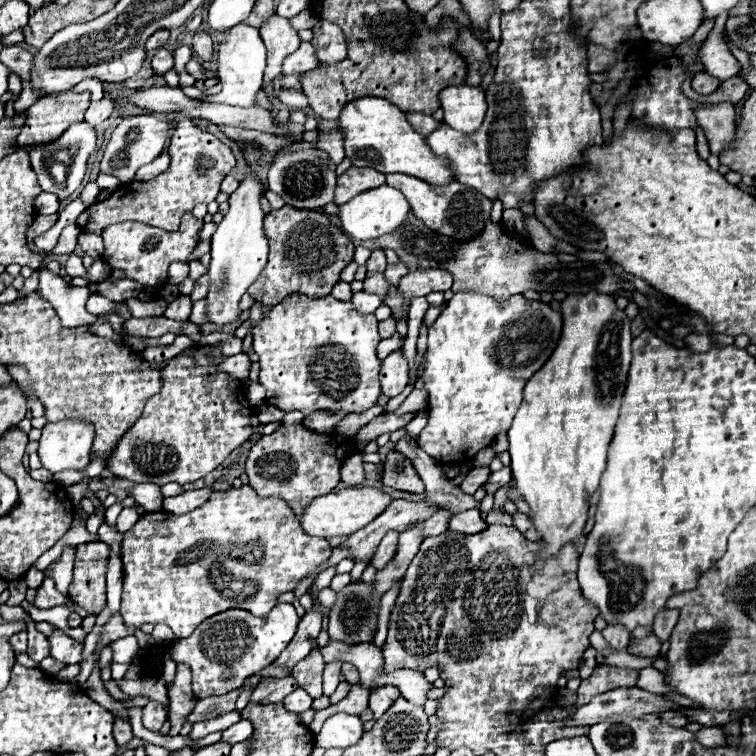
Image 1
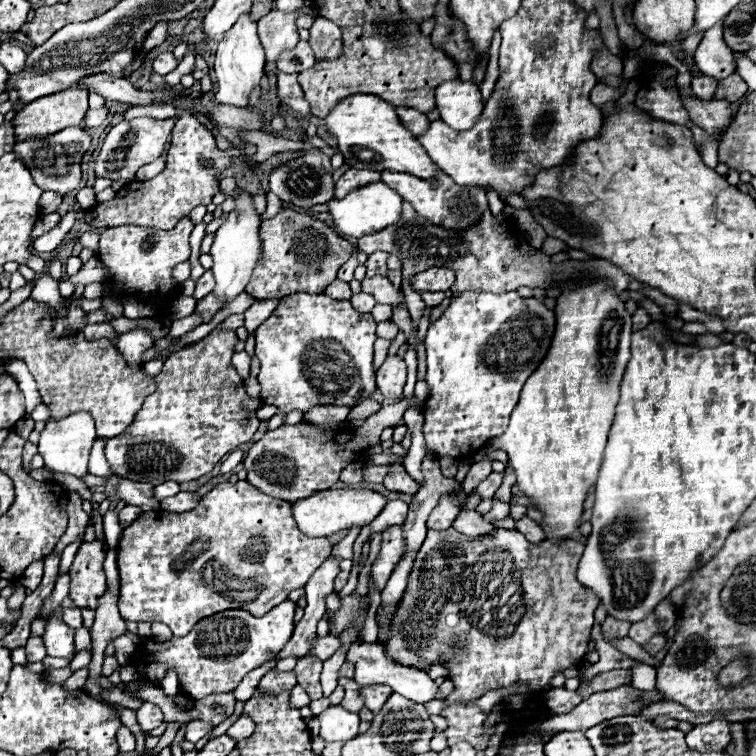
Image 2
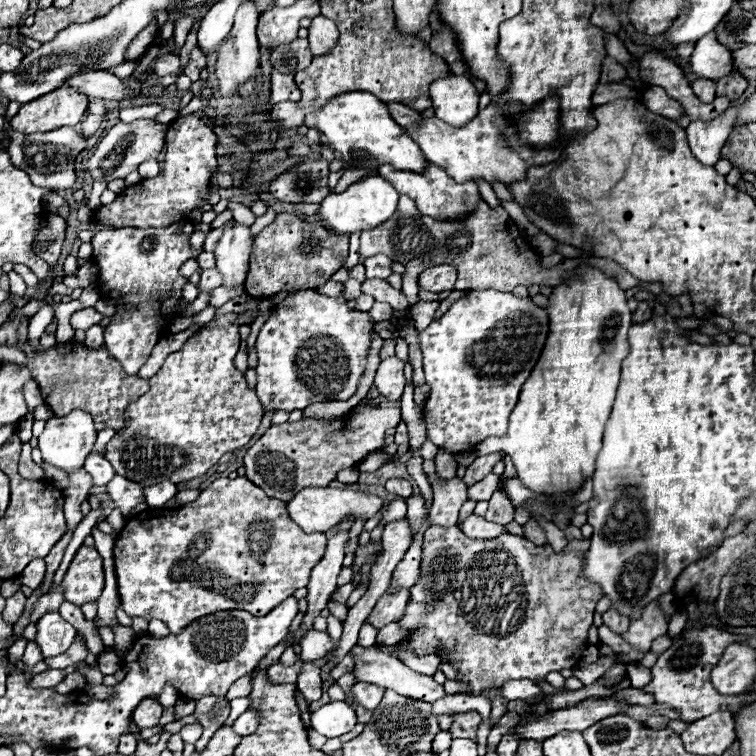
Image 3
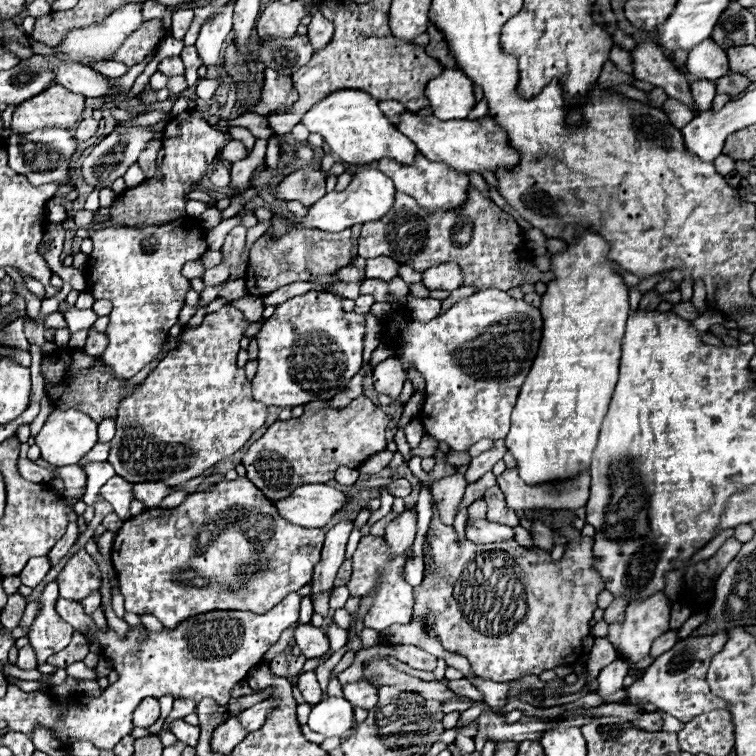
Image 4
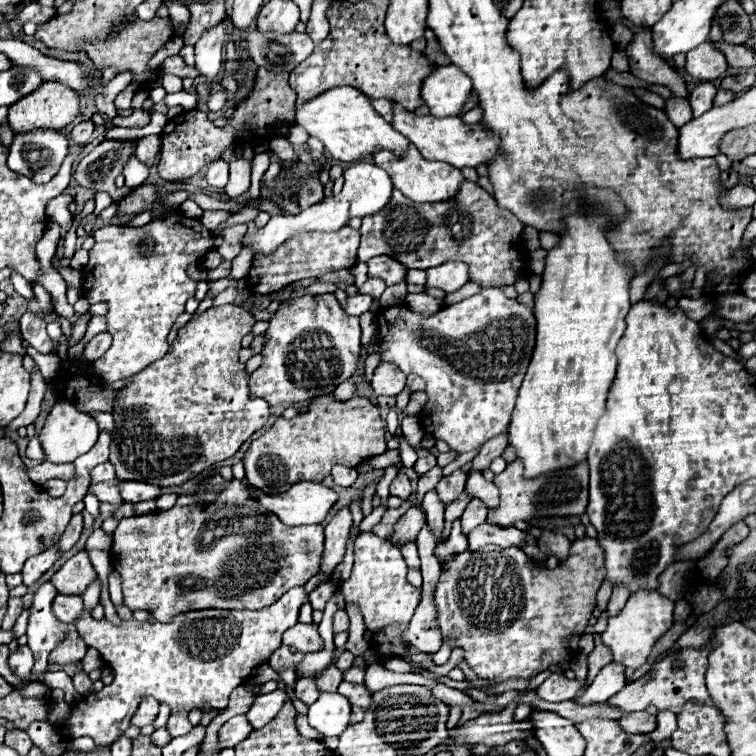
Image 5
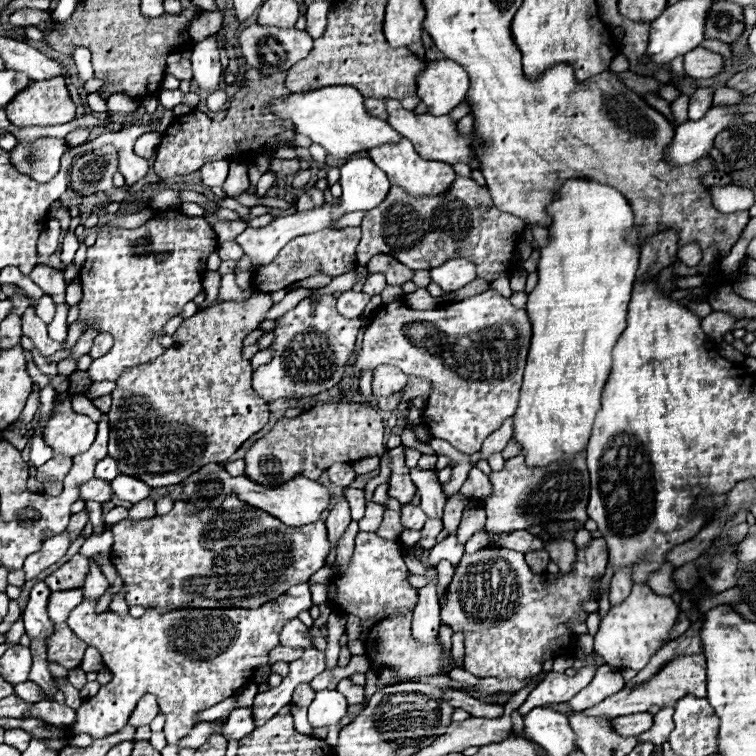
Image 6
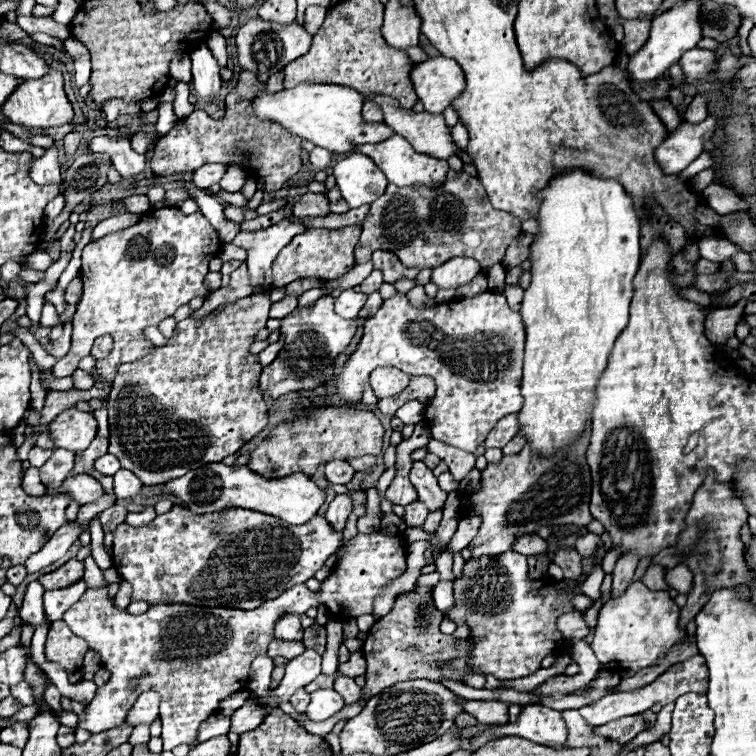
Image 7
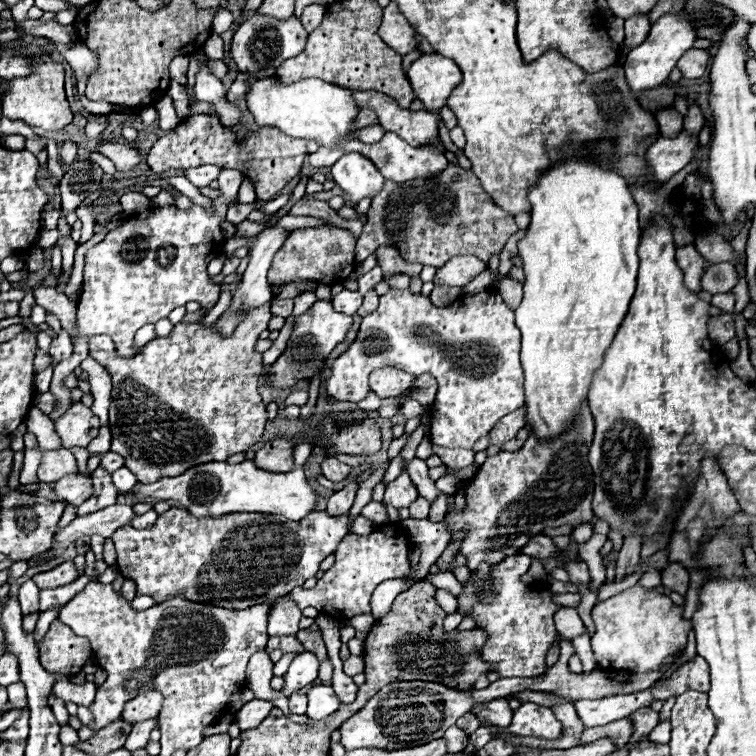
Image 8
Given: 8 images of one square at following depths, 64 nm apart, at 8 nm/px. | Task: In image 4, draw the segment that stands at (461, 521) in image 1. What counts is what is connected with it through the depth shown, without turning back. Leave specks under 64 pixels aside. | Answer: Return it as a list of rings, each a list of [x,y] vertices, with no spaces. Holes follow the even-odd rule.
[[[476,520],[466,524],[466,538],[474,544],[490,544],[490,542],[506,542],[514,540],[514,528],[498,522]]]

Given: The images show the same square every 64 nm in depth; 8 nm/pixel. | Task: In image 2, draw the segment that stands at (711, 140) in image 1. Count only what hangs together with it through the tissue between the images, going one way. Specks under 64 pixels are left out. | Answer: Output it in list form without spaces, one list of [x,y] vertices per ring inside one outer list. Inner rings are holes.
[[[676,88],[676,94],[684,102],[684,108],[690,114],[690,120],[704,130],[720,132],[726,130],[732,120],[732,108],[728,100],[698,100]]]

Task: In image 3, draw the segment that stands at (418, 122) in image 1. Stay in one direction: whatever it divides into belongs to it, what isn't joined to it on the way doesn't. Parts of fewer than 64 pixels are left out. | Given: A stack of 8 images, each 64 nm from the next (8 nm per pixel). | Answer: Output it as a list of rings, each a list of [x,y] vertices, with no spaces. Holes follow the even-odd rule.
[[[390,102],[390,104],[386,104],[386,106],[388,106],[388,112],[390,112],[392,120],[394,120],[396,124],[400,124],[402,128],[406,128],[406,126],[414,126],[414,124],[420,120],[420,112],[412,110],[412,108],[404,106],[404,104]]]

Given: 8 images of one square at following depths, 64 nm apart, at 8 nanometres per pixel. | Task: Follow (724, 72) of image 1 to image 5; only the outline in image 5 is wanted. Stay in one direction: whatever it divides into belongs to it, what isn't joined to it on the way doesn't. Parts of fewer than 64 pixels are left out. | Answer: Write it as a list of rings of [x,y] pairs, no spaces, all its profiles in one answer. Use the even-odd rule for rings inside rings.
[[[710,42],[700,44],[696,50],[686,54],[686,72],[698,80],[714,80],[728,68],[726,58]]]

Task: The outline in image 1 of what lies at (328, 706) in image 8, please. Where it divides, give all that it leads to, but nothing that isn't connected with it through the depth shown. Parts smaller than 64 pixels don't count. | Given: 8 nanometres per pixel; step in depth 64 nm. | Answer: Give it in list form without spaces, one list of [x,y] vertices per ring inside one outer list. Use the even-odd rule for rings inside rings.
[[[338,712],[326,718],[320,734],[316,736],[316,744],[322,748],[344,748],[352,746],[352,742],[360,740],[362,734],[362,720],[354,714]]]

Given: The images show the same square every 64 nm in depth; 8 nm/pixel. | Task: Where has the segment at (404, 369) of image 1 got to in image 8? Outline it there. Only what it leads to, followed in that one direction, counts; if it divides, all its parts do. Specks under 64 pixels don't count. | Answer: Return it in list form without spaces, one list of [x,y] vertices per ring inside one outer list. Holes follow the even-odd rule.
[[[378,368],[370,374],[370,388],[380,398],[394,398],[412,388],[414,376],[396,368]]]

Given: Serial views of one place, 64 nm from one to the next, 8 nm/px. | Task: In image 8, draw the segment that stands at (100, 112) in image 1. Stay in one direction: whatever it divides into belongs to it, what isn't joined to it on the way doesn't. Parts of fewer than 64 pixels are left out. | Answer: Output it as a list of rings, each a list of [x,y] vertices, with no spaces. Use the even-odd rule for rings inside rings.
[[[64,142],[62,144],[62,148],[60,148],[60,158],[62,158],[62,166],[64,168],[70,168],[72,164],[74,164],[74,160],[76,160],[76,144],[74,142]]]

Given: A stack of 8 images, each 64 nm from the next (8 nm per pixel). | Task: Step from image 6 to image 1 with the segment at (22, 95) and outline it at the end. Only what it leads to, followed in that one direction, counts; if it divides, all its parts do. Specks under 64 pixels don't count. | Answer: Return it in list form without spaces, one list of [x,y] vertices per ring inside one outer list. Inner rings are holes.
[[[64,92],[38,98],[24,112],[24,126],[18,134],[18,146],[34,146],[52,142],[68,126],[84,120],[84,112],[90,106],[90,92]]]

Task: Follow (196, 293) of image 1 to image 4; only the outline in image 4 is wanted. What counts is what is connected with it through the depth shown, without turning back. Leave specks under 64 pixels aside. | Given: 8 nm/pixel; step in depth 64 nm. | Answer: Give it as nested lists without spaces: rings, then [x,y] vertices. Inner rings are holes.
[[[218,264],[218,266],[214,266],[214,268],[208,268],[208,270],[204,272],[204,276],[202,276],[202,280],[204,280],[206,286],[220,284],[220,282],[224,282],[226,278],[228,278],[228,266],[224,266],[224,264]]]

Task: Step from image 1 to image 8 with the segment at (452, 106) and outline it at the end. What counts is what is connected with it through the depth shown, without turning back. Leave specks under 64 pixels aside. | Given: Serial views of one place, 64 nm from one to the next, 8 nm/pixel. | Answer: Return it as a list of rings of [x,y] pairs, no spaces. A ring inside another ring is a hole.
[[[422,54],[412,62],[406,76],[426,110],[440,110],[446,106],[452,88],[462,82],[462,72],[456,62],[440,54]]]

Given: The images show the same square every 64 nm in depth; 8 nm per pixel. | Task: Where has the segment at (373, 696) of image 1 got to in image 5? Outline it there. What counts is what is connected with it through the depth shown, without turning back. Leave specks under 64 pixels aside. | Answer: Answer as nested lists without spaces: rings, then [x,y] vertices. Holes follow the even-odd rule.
[[[342,682],[338,686],[338,692],[344,694],[352,706],[360,706],[360,708],[368,708],[372,704],[372,694],[368,692],[368,688],[364,684],[350,684],[350,682]]]

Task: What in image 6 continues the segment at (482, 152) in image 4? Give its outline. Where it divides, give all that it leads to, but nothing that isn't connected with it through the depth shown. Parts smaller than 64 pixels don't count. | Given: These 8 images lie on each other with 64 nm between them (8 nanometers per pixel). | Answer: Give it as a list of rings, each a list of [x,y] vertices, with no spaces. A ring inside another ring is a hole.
[[[384,98],[386,102],[386,110],[388,110],[388,124],[402,136],[402,138],[408,138],[416,152],[422,156],[422,158],[428,158],[428,160],[440,160],[440,162],[448,162],[448,164],[454,164],[454,162],[470,162],[476,158],[474,154],[474,148],[472,148],[472,134],[470,136],[460,136],[456,134],[456,122],[450,120],[450,116],[432,116],[432,114],[414,114],[410,110],[404,110],[400,106],[398,100],[394,98]]]

